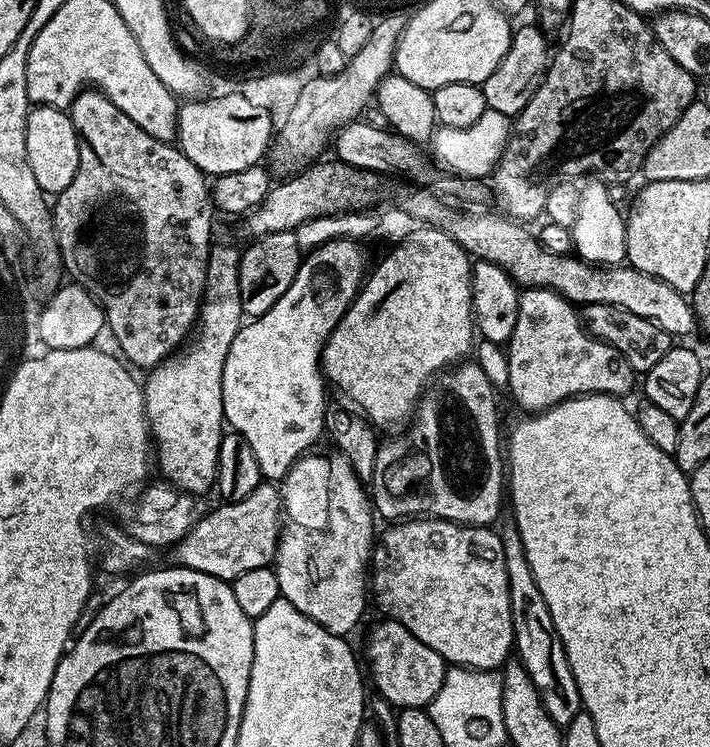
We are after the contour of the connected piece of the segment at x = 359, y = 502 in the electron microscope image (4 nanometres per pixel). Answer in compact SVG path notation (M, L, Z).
M326 454L324 462L332 482L328 526L318 526L316 520L316 528L308 526L308 530L296 538L280 538L274 571L283 599L323 628L346 636L359 622L368 599L366 589L370 584L370 557L374 551L374 508L364 484L356 488L356 492L340 488L340 484L356 484L360 479L354 469L348 472L352 467L349 460L344 463L344 468L336 468L339 458L336 454Z

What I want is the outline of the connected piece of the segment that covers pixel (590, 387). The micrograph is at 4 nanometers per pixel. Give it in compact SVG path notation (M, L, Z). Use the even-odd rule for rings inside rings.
M524 288L520 293L520 301L518 302L518 322L514 324L514 334L506 345L506 355L508 358L508 382L507 391L512 391L512 396L525 409L528 414L537 412L546 412L549 408L553 408L556 404L560 404L564 400L573 400L575 396L587 396L594 392L601 392L604 396L623 397L623 392L628 392L632 388L632 379L634 373L630 362L626 362L626 358L622 358L622 354L618 354L618 350L614 350L612 344L607 344L601 340L594 339L589 336L587 328L582 323L582 316L579 311L564 296L559 296L554 290L549 288Z

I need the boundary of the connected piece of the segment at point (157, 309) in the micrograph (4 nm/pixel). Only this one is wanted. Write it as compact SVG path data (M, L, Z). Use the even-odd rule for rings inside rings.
M99 90L79 92L71 106L70 115L72 124L76 127L76 135L80 137L81 142L80 165L78 166L78 174L74 174L74 182L70 182L70 186L66 186L66 190L59 193L55 197L56 204L54 200L51 205L52 226L56 229L56 241L60 247L62 268L67 275L68 272L72 275L69 277L75 278L83 284L85 290L99 302L100 307L104 310L104 322L107 331L109 333L112 331L117 346L124 351L125 357L123 356L123 359L129 365L137 364L138 367L144 368L143 370L151 370L173 355L189 339L190 333L196 327L200 306L204 298L208 249L214 243L214 237L212 237L214 205L210 191L210 180L200 171L198 166L194 166L194 162L190 162L190 158L186 158L186 154L180 151L175 143L159 140L146 134L146 130L142 130L142 126L138 126L138 122L126 118L126 114L122 114L122 110L118 110L118 106L114 106L114 102L110 102L108 97Z

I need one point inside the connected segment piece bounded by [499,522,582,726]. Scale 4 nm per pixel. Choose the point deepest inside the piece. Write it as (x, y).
(536, 644)

